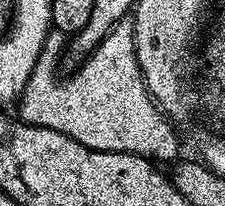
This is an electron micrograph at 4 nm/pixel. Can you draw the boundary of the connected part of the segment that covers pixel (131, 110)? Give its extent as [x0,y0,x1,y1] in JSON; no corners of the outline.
[18,17,181,164]

